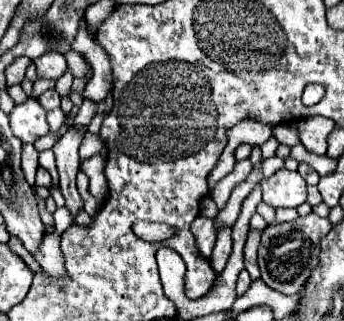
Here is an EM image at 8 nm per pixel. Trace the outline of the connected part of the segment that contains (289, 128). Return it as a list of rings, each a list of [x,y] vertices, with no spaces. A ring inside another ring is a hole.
[[[280,123],[280,125],[276,125],[276,127],[272,129],[272,135],[278,139],[278,143],[288,145],[288,147],[300,143],[296,123]]]

